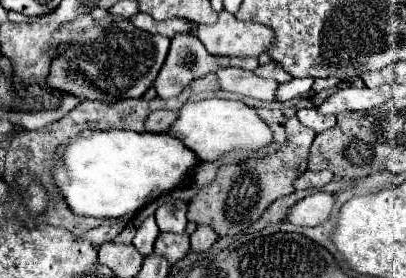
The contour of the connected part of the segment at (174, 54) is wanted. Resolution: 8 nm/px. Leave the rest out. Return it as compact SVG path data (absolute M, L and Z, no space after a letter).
M176 34L172 38L172 44L170 44L170 50L168 50L168 56L166 56L166 62L154 82L154 88L156 88L156 94L160 98L174 98L178 96L192 80L196 78L204 78L208 76L210 72L216 72L218 68L224 68L224 66L236 66L236 68L244 68L244 70L256 70L258 68L258 62L256 58L230 58L230 56L212 56L208 54L208 50L202 46L202 42L194 36L194 34Z

